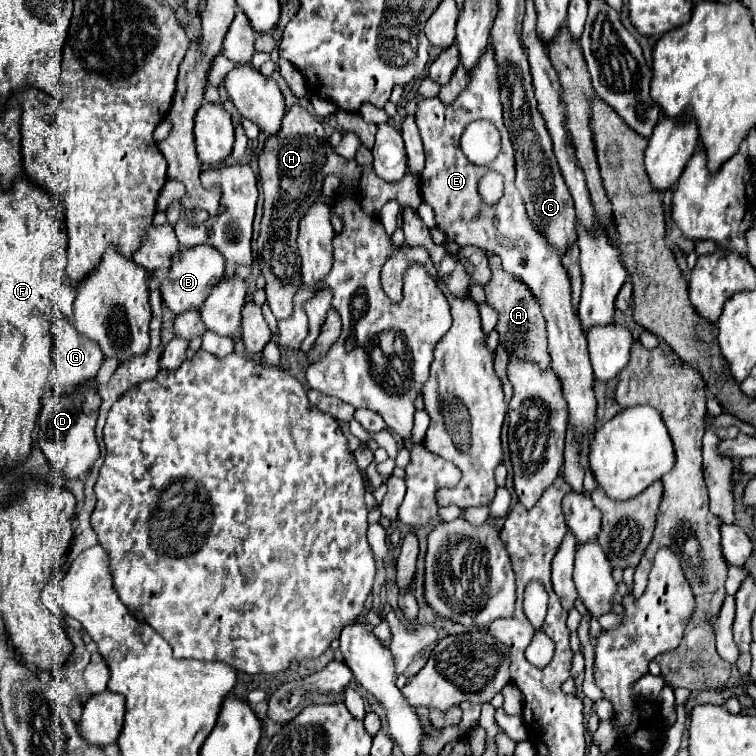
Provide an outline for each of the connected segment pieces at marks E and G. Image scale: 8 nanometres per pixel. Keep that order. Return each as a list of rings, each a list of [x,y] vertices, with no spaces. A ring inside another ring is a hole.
[[[492,48],[486,50],[474,76],[470,78],[458,102],[446,108],[438,98],[422,98],[416,124],[424,144],[426,166],[420,180],[422,200],[432,206],[436,214],[436,226],[446,234],[446,242],[458,246],[478,246],[488,254],[498,254],[502,268],[518,278],[534,292],[548,324],[548,352],[552,358],[552,372],[562,384],[562,396],[568,406],[568,426],[574,430],[576,444],[582,444],[596,430],[596,398],[592,364],[586,352],[586,334],[578,324],[578,314],[570,304],[570,280],[562,270],[560,256],[548,246],[540,230],[536,230],[526,216],[522,196],[514,186],[514,148],[510,144],[508,130],[502,118],[500,88],[496,78],[496,62]],[[478,120],[490,120],[502,134],[502,150],[492,166],[472,166],[460,150],[460,136],[464,128]],[[488,170],[496,170],[504,178],[504,194],[496,206],[486,206],[478,192],[478,182]],[[496,216],[496,220],[494,220]]]
[[[62,314],[52,316],[52,348],[54,370],[50,372],[50,386],[56,396],[60,396],[64,390],[72,386],[78,386],[78,382],[82,384],[86,380],[92,380],[104,358],[98,344],[94,344],[94,340],[88,340],[86,336],[80,336],[76,328],[70,324],[70,320],[64,318]]]

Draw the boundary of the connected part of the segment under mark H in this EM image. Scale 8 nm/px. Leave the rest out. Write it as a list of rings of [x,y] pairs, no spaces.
[[[298,104],[286,112],[280,134],[266,140],[264,150],[258,156],[258,168],[264,192],[264,214],[260,222],[256,260],[266,280],[264,290],[268,306],[278,320],[284,320],[292,316],[294,296],[302,284],[300,256],[296,248],[298,222],[306,210],[322,198],[322,184],[330,172],[342,172],[344,176],[344,170],[354,170],[354,178],[360,178],[362,168],[354,160],[338,156],[326,140],[324,126]]]

